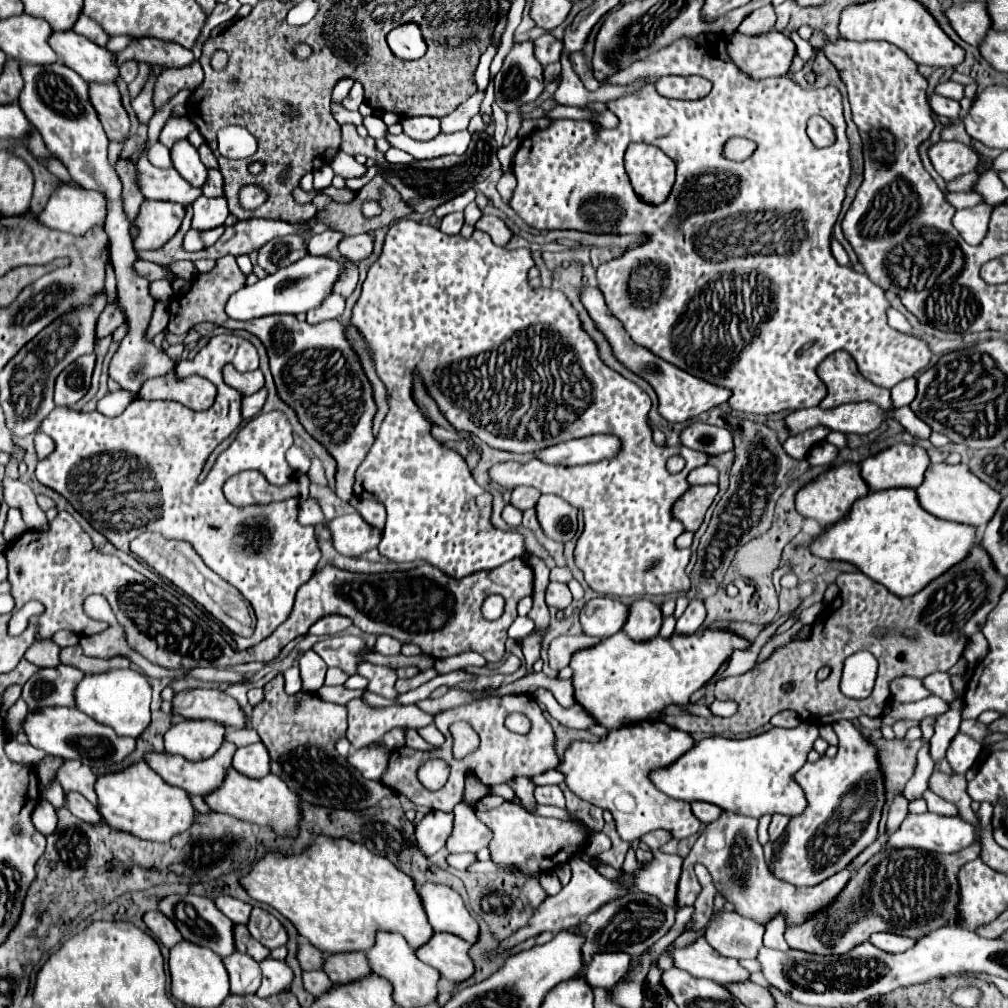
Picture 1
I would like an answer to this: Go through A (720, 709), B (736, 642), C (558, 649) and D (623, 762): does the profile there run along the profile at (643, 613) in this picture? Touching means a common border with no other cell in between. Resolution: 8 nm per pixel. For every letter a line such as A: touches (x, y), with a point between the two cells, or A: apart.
A: apart
B: touches (637, 640)
C: apart
D: apart

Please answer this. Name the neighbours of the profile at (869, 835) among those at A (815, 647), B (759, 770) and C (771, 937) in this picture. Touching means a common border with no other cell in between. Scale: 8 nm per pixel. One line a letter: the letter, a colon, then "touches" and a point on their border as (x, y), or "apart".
A: touches (845, 719)
B: touches (803, 791)
C: apart

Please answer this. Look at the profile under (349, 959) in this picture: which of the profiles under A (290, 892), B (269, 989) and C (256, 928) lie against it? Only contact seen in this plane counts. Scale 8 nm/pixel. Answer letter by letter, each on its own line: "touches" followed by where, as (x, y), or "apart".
A: touches (346, 951)
B: apart
C: apart

